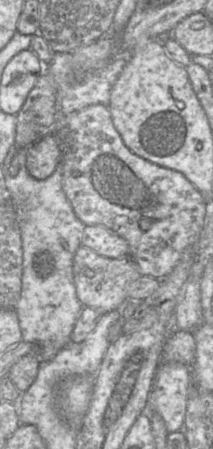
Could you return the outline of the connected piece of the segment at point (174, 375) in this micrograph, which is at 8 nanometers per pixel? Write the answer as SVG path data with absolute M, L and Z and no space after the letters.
M177 362L160 363L156 370L149 407L164 420L169 433L184 426L191 366Z

